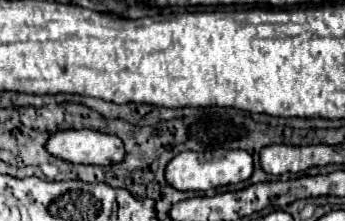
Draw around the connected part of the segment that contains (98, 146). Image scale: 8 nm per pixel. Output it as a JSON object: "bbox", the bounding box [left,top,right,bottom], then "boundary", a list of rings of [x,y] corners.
{"bbox":[45,129,123,165],"boundary":[[[91,129],[55,131],[49,135],[45,149],[57,159],[63,159],[69,163],[83,163],[83,165],[113,165],[113,163],[119,163],[119,159],[123,159],[123,143],[119,143],[115,135],[103,135]]]}

